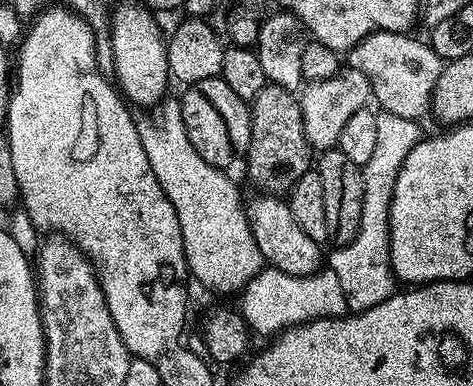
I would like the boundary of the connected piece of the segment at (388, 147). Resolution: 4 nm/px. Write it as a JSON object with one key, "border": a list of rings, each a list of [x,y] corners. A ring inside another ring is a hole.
{"border":[[[378,111],[375,122],[375,150],[371,154],[371,159],[363,165],[363,175],[365,185],[363,186],[363,214],[359,222],[357,236],[349,244],[342,244],[332,249],[333,253],[328,253],[328,271],[339,278],[339,286],[343,289],[343,298],[347,298],[349,312],[356,314],[363,310],[371,310],[379,302],[383,302],[387,297],[392,296],[395,291],[393,285],[393,268],[389,265],[389,252],[391,256],[391,209],[393,206],[393,187],[397,185],[397,179],[401,177],[401,167],[405,164],[407,154],[415,150],[415,146],[423,138],[421,124],[411,118],[399,118],[399,114]]]}

